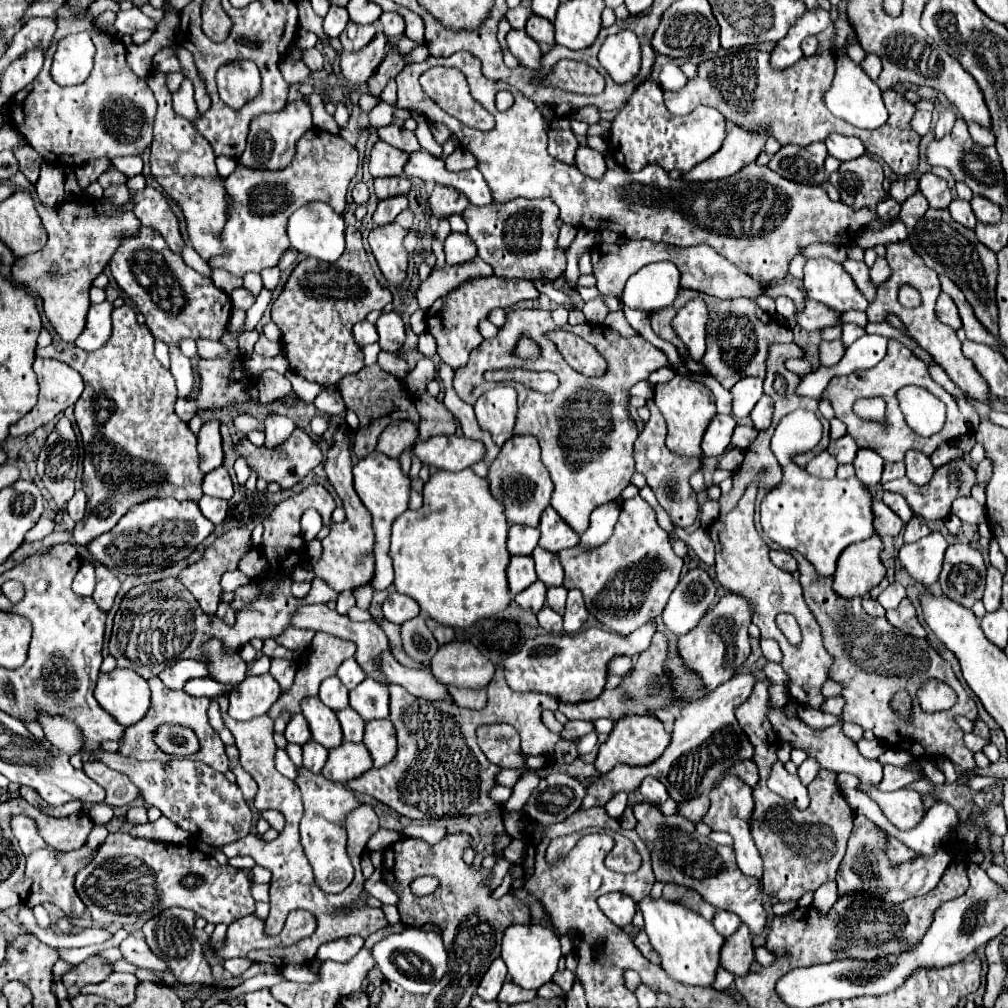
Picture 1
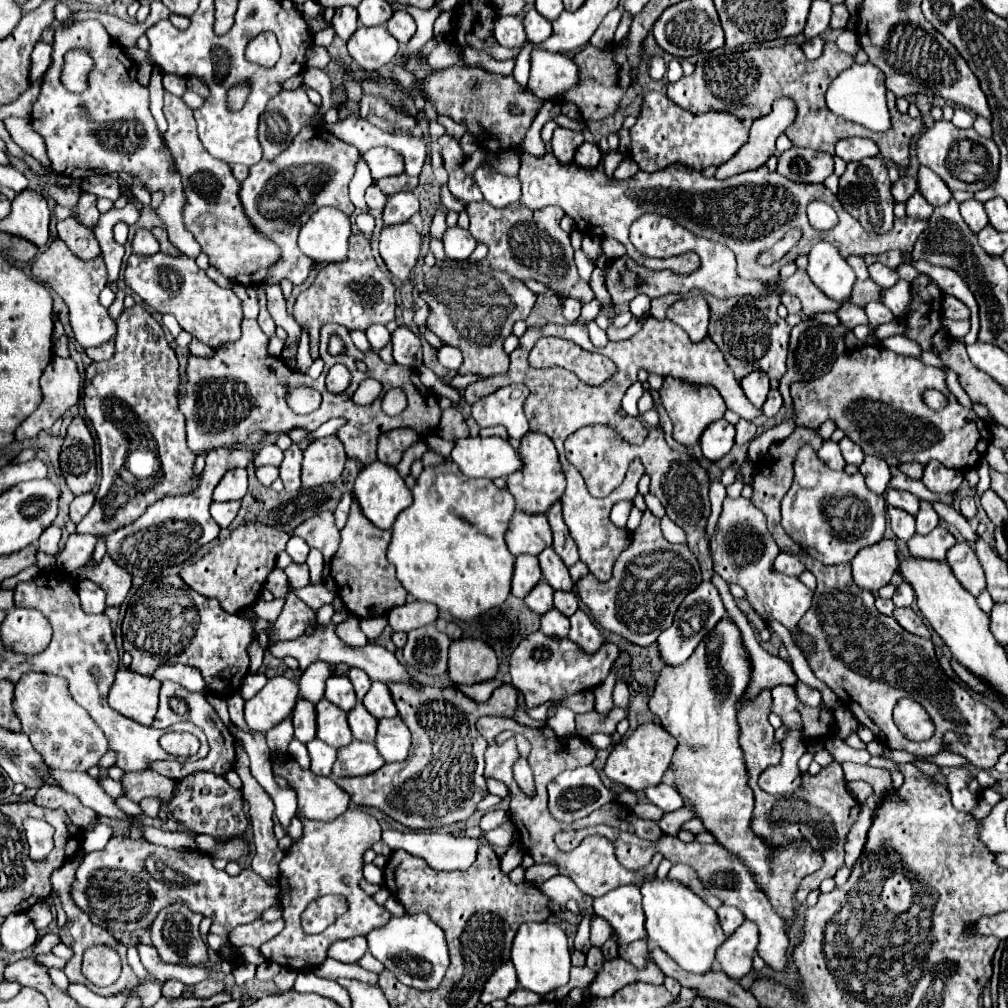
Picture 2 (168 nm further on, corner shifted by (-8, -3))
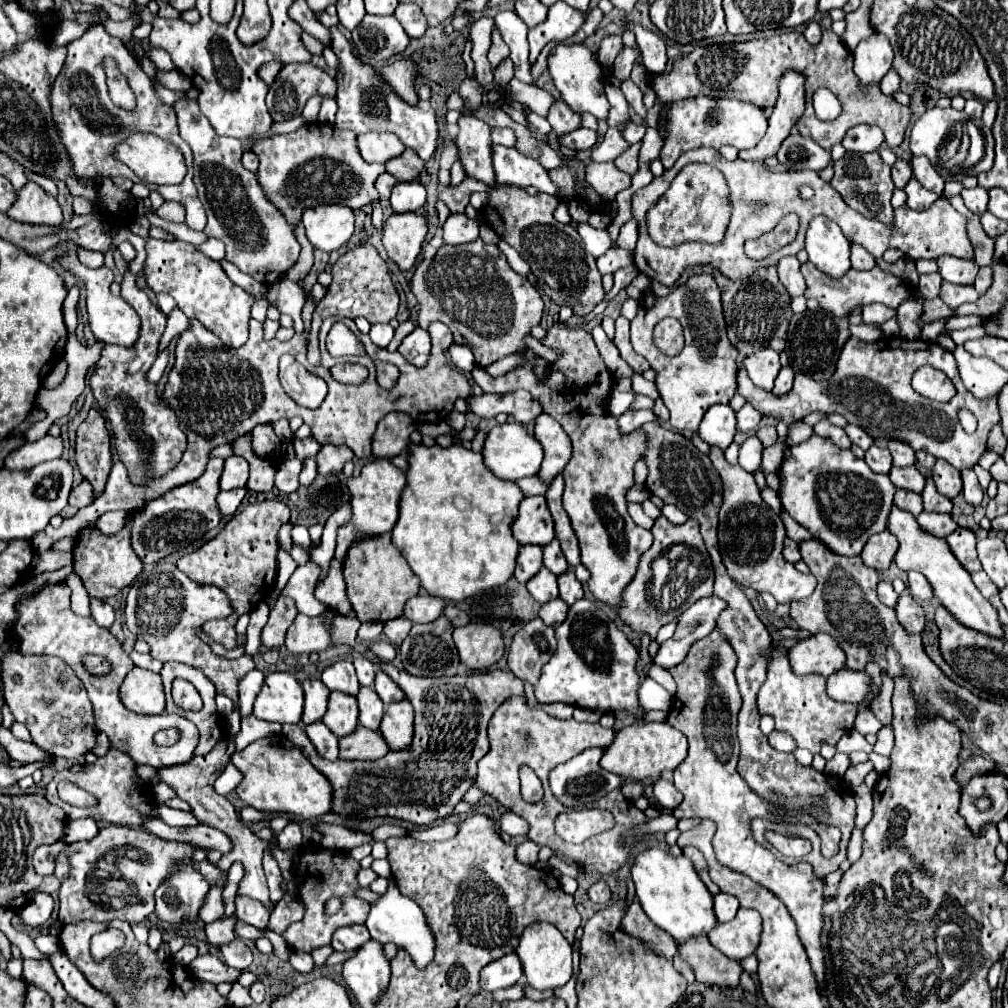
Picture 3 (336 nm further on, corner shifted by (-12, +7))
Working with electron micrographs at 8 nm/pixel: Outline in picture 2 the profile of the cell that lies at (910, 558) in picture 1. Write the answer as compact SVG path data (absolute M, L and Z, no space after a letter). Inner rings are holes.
M944 524L936 526L928 534L914 534L912 540L908 542L910 554L914 558L926 558L926 560L946 560L946 552L950 546L956 544L956 538L948 532Z

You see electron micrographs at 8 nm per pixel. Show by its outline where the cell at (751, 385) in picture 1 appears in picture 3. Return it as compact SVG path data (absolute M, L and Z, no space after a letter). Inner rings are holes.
M764 348L748 358L744 358L744 368L748 370L748 378L760 386L762 390L772 390L774 378L780 372L778 354L772 348Z

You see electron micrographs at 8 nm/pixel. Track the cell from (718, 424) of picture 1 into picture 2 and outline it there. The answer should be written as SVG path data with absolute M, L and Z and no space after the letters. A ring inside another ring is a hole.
M724 418L722 420L716 420L714 424L710 424L704 434L700 436L700 448L702 448L702 454L710 460L710 462L716 462L720 460L724 454L730 452L732 444L734 444L734 426L730 426Z

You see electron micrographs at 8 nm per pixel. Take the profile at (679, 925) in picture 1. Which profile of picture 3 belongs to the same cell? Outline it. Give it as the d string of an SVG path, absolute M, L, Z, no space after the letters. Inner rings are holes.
M650 848L638 854L632 866L632 880L636 886L636 898L642 904L646 916L664 932L668 932L676 942L684 942L692 936L708 936L718 924L712 904L712 894L698 878L692 862L688 858L672 858L662 850Z

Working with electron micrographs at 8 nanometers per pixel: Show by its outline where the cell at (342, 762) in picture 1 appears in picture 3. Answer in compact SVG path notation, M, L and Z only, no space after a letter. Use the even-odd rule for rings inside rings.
M358 726L352 734L340 738L340 758L342 760L378 760L388 754L388 744L380 732Z

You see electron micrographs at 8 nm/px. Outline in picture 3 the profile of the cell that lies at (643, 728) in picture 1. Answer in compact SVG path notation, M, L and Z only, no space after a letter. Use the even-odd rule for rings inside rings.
M666 722L632 724L616 734L614 742L604 750L600 766L628 780L658 778L664 770L674 770L686 758L686 750L688 750L688 738L684 738L684 734L680 734Z

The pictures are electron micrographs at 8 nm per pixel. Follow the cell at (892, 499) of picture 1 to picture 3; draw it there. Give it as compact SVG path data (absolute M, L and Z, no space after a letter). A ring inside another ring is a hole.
M892 468L890 470L890 478L894 482L896 488L902 488L902 490L910 490L910 492L916 492L920 494L922 488L924 488L924 476L918 472L918 468Z

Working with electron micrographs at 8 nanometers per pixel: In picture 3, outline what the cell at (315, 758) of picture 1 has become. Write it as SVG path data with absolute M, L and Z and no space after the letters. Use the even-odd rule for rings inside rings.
M322 722L310 724L306 728L306 734L308 734L308 738L312 740L312 744L316 746L316 750L322 758L338 760L338 738Z

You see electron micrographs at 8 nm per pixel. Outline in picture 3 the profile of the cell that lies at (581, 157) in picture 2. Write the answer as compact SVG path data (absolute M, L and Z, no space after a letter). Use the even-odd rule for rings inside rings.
M578 128L570 134L560 136L560 144L570 150L590 150L596 144L596 132L588 128Z

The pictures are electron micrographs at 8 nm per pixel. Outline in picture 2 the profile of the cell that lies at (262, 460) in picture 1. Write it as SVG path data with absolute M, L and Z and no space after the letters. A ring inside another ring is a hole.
M326 436L308 446L302 462L302 486L322 486L336 482L344 470L346 452L336 436Z

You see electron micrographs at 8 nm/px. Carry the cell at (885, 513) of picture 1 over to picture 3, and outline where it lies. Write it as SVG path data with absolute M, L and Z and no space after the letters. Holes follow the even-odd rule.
M896 490L894 494L894 506L900 510L906 510L914 516L918 516L922 512L922 498L916 492L908 492L908 490Z

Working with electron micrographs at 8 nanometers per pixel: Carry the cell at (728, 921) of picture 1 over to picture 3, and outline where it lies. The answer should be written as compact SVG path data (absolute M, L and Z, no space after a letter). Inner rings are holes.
M724 892L714 896L714 912L716 912L718 922L730 922L736 916L738 908L740 908L740 904L734 896L724 894Z

